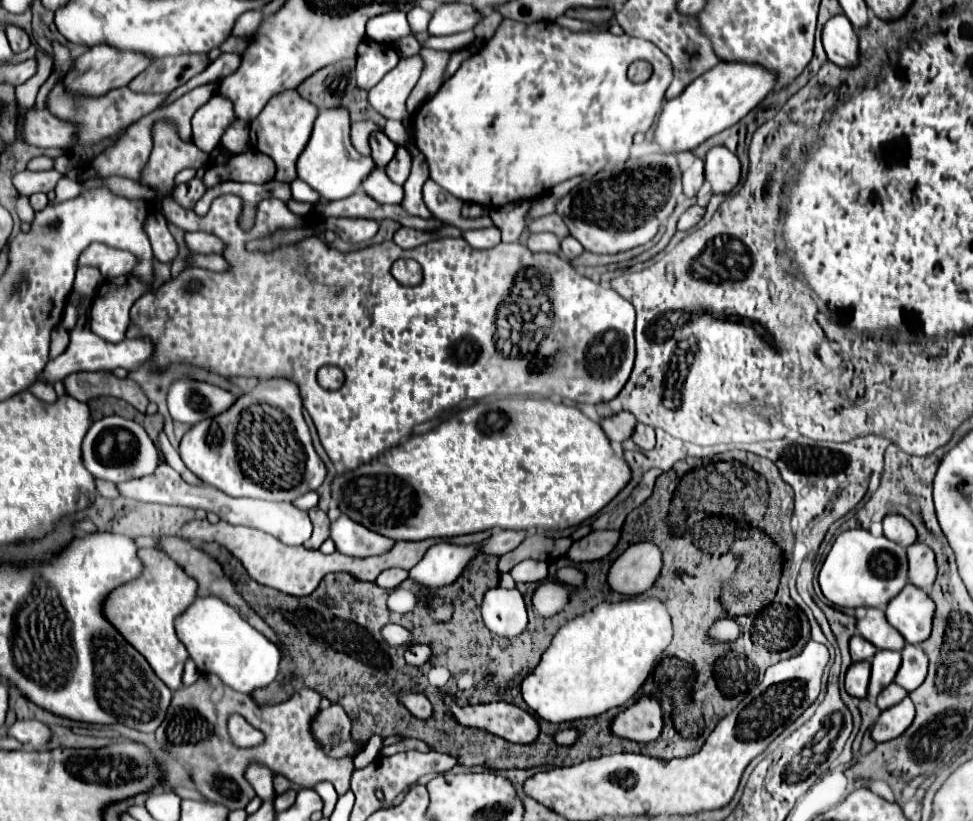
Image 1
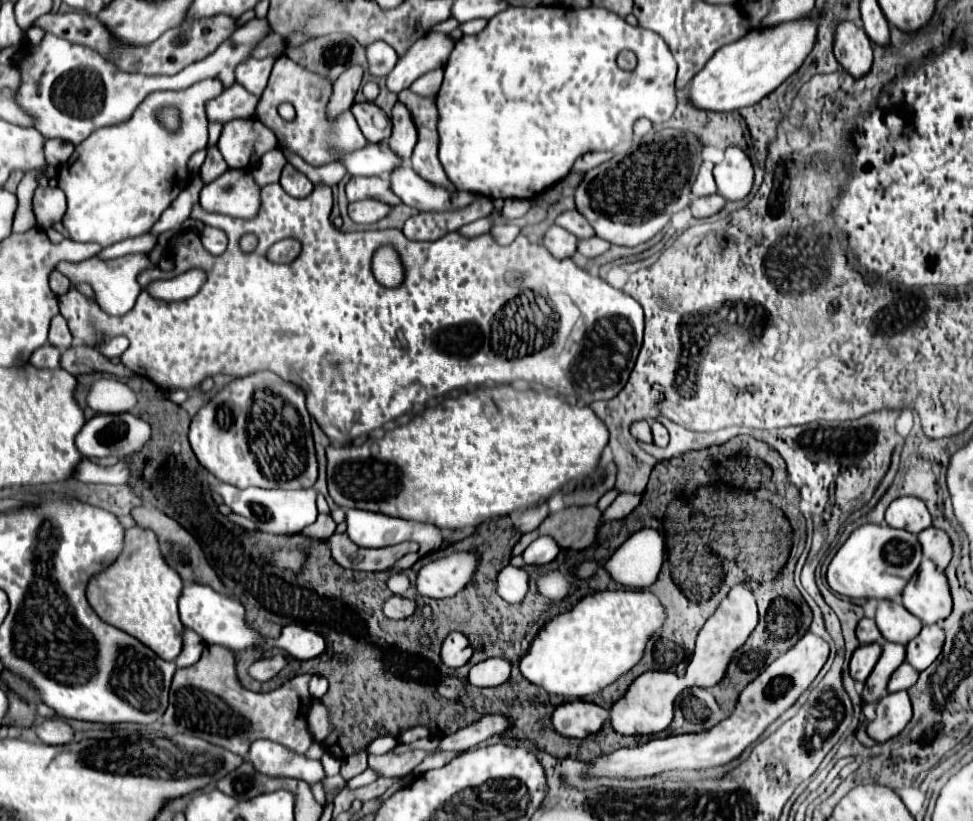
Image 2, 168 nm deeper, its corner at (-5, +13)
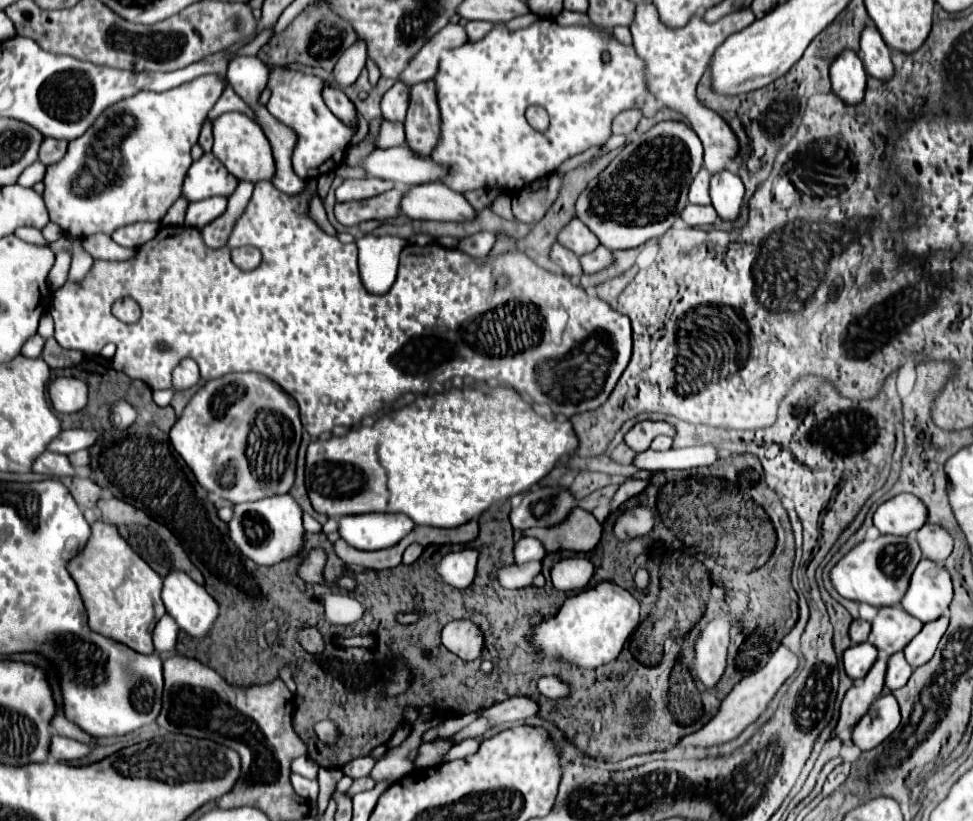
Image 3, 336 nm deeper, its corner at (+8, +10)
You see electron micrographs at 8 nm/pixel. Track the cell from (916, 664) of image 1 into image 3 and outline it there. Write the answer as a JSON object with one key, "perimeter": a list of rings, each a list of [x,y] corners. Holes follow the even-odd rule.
{"perimeter":[[[940,617],[932,623],[926,623],[922,627],[922,631],[904,647],[904,655],[906,655],[906,661],[916,669],[920,665],[924,665],[936,651],[938,647],[938,641],[940,637],[944,635],[948,627],[948,617]]]}

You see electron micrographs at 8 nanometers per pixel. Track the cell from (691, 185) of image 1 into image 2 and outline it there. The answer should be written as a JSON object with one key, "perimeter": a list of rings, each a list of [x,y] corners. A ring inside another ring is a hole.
{"perimeter":[[[703,162],[701,170],[699,170],[699,176],[697,176],[697,182],[693,184],[693,194],[695,196],[711,196],[717,192],[717,186],[715,186],[715,180],[713,180],[713,164],[711,162]]]}

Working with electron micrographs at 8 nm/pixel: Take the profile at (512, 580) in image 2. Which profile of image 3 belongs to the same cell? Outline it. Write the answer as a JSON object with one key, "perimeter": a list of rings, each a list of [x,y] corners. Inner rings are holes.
{"perimeter":[[[530,561],[524,565],[508,565],[498,571],[498,581],[504,589],[520,589],[532,585],[534,575],[540,573],[540,561]]]}

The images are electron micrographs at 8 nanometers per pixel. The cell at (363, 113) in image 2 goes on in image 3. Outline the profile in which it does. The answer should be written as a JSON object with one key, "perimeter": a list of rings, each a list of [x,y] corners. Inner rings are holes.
{"perimeter":[[[326,85],[324,91],[322,91],[322,97],[328,105],[328,109],[346,125],[350,125],[352,129],[358,127],[358,113],[356,113],[356,107],[354,103],[336,87],[330,87]]]}

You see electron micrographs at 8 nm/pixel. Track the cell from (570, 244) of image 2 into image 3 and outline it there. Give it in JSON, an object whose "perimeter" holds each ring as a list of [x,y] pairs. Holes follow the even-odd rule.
{"perimeter":[[[554,243],[552,249],[550,249],[550,261],[566,275],[582,275],[582,269],[580,269],[580,263],[578,263],[578,257],[562,247],[560,243]]]}

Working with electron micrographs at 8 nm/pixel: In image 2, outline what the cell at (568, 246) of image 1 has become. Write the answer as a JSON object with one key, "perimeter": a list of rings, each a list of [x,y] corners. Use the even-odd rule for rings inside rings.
{"perimeter":[[[593,236],[593,238],[589,238],[589,240],[581,240],[581,242],[579,242],[579,252],[581,252],[585,258],[597,258],[597,256],[601,256],[603,252],[607,252],[609,246],[611,246],[611,244],[609,244],[607,240],[601,240],[601,238]]]}

